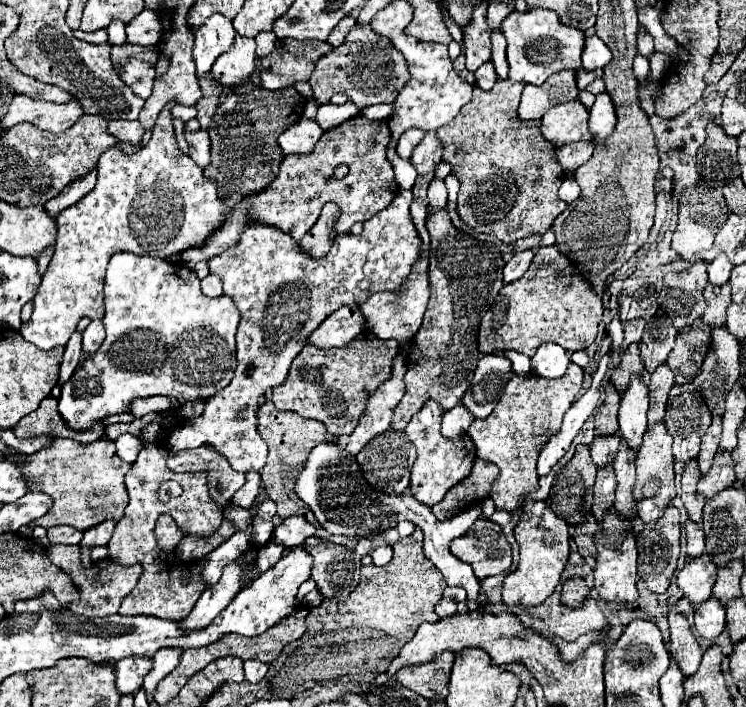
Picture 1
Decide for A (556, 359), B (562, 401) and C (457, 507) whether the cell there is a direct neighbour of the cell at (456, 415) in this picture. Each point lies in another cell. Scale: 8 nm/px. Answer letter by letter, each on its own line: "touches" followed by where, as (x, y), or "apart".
A: apart
B: touches (469, 427)
C: apart

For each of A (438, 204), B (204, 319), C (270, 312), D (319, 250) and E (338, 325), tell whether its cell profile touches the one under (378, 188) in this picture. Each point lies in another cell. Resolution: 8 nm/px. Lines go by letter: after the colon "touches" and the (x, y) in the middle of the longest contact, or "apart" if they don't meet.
A: apart
B: touches (185, 265)
C: touches (250, 226)
D: touches (319, 215)
E: apart

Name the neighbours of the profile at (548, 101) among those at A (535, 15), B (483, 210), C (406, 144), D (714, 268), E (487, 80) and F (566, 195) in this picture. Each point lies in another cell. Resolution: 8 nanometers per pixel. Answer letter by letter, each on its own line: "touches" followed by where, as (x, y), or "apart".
A: touches (549, 76)
B: touches (518, 106)
C: apart
D: apart
E: apart
F: apart

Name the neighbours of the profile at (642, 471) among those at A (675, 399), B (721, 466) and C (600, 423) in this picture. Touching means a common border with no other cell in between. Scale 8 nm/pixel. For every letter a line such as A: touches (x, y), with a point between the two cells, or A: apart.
A: touches (672, 440)
B: apart
C: apart

